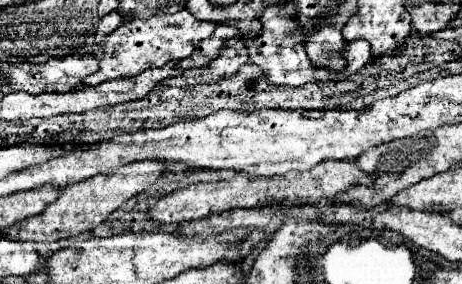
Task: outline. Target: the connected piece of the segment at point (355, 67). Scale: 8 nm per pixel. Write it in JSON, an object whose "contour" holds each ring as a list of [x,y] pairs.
{"contour":[[[354,40],[354,42],[346,42],[344,50],[342,50],[344,58],[346,58],[346,68],[344,68],[344,76],[350,76],[354,72],[358,72],[362,66],[366,66],[372,60],[372,52],[366,40]]]}

